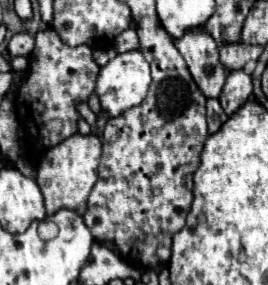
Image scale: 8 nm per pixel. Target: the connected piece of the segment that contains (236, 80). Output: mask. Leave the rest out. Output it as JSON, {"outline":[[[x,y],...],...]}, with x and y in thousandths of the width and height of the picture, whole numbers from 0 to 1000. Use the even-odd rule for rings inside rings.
{"outline":[[[873,246],[851,260],[843,295],[821,330],[821,365],[836,393],[858,407],[873,400],[925,344],[940,337],[940,274],[910,246]]]}

